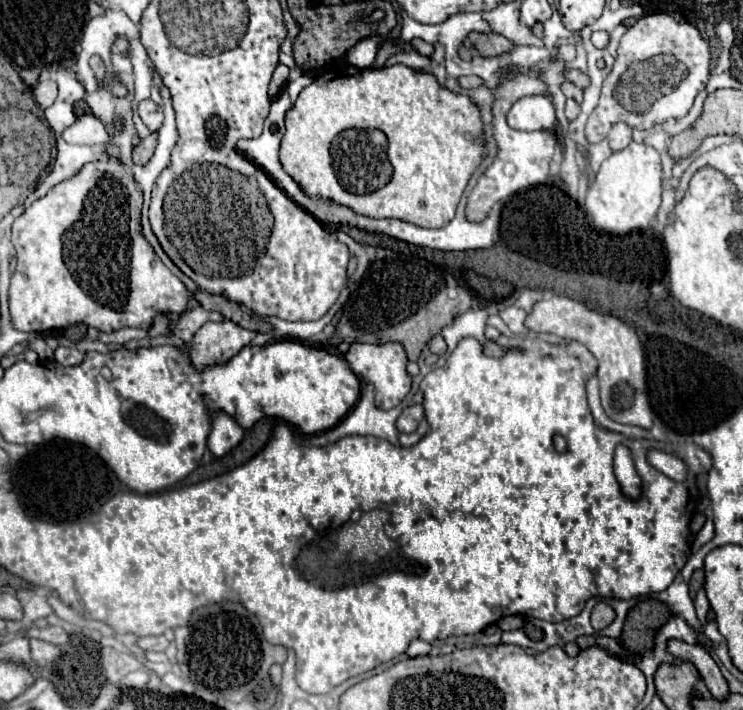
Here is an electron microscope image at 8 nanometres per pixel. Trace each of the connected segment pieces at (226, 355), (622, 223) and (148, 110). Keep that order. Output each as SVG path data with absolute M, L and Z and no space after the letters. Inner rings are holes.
M229 320L207 322L187 344L187 356L197 370L213 364L225 364L243 346L251 344L253 338L255 332L239 328Z
M631 142L625 150L615 152L597 170L595 182L587 190L585 218L595 232L625 236L633 230L645 230L657 218L661 204L663 168L655 148Z
M143 100L139 106L137 106L137 114L141 116L141 120L147 124L147 128L151 132L157 132L163 124L163 108L157 106L155 102L151 100Z

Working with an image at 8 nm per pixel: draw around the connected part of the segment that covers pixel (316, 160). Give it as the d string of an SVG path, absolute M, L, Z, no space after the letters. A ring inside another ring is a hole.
M403 64L385 66L385 68L377 68L377 70L361 70L361 68L355 68L355 66L347 66L341 72L331 72L331 74L319 76L313 84L303 88L303 92L299 94L295 106L287 112L285 126L287 126L287 132L285 132L283 142L281 142L279 162L281 162L283 170L299 184L299 188L305 192L305 196L331 200L335 204L351 208L355 214L361 214L361 216L397 218L397 220L411 222L411 224L423 226L423 228L443 228L445 224L449 224L453 220L457 202L459 202L471 174L475 172L475 168L479 166L479 162L485 154L479 108L467 96L453 94L447 88L439 86L437 80L431 74L415 72L415 70L411 70Z

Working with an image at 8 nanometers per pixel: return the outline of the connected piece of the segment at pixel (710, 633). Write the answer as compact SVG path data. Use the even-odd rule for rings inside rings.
M710 621L702 628L702 633L705 638L712 643L720 643L724 641L723 636L718 631L717 625L715 622Z

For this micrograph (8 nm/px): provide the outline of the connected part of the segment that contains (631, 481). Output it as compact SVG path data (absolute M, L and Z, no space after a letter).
M617 446L615 450L615 478L629 500L637 500L641 496L641 478L625 446Z

